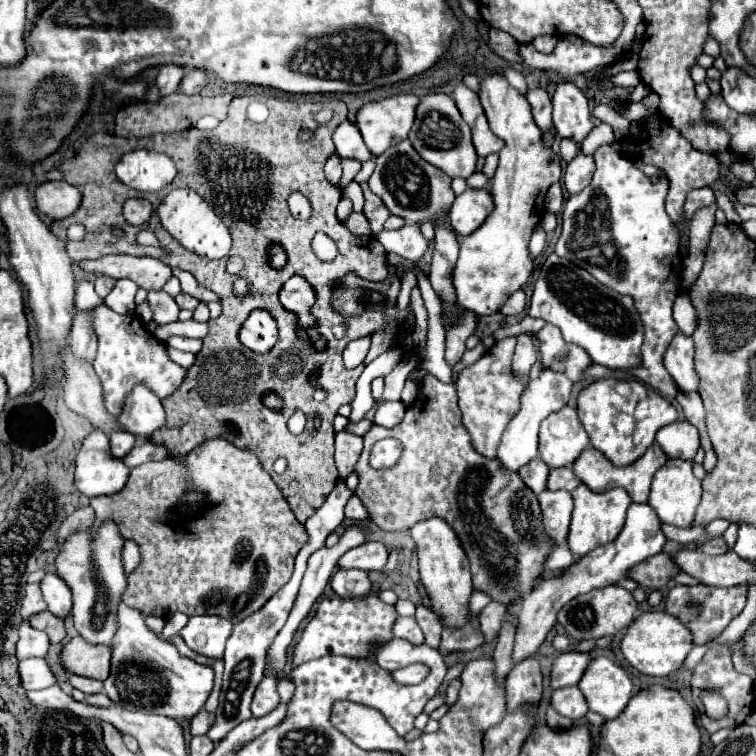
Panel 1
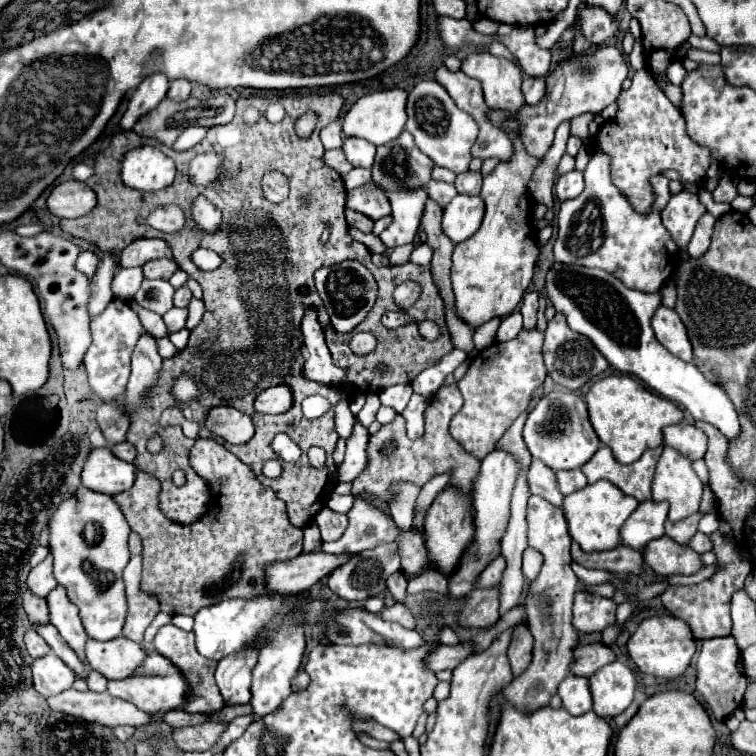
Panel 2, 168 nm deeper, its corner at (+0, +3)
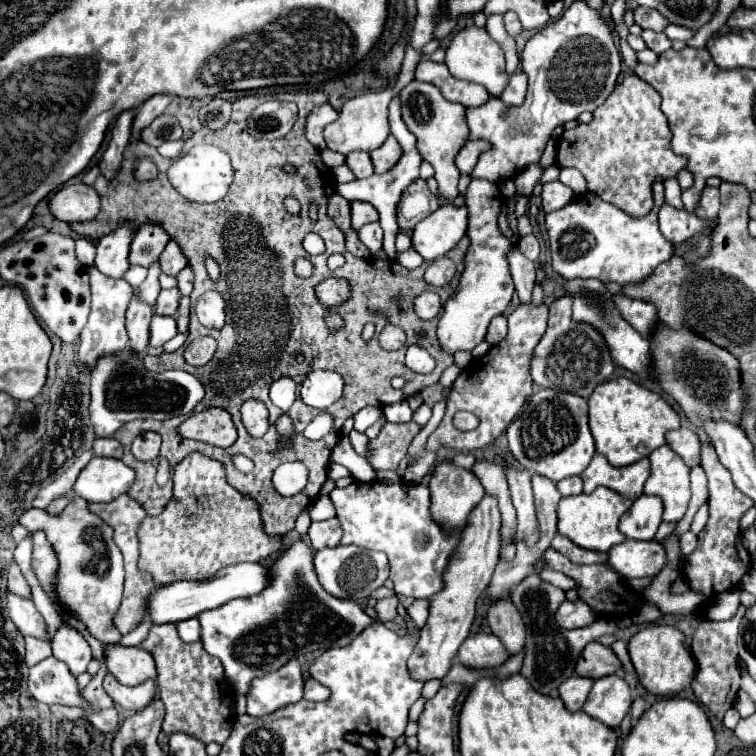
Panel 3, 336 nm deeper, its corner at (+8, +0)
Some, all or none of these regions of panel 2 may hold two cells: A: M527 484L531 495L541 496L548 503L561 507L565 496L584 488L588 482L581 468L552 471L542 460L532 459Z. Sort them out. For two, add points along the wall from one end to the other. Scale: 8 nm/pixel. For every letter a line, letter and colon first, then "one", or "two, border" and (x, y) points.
A: two, border (555, 471), (557, 488), (564, 497)

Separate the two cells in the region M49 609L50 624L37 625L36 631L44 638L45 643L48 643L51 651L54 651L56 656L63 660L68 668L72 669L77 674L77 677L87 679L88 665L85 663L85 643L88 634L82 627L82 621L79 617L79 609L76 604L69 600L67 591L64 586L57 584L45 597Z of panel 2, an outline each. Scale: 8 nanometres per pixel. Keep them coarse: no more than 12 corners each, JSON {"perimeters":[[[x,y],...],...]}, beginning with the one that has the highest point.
{"perimeters":[[[57,584],[45,597],[49,620],[85,660],[79,609]],[[54,625],[36,631],[77,677],[87,679],[87,663],[69,647]]]}

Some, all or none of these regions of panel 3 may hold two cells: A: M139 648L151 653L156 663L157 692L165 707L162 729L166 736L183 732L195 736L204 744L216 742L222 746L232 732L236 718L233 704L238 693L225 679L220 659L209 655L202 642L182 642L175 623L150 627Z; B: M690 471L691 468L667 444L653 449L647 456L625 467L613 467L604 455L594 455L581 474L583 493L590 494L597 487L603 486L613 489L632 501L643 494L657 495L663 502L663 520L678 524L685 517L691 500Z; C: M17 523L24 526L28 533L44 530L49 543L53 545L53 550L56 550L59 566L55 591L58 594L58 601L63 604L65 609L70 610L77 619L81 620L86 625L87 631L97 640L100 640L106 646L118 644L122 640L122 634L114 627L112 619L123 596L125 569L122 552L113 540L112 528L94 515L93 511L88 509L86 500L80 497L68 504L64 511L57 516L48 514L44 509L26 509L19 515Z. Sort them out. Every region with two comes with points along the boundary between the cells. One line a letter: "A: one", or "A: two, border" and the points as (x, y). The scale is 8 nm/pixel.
A: one
B: two, border (647, 456), (650, 463), (649, 475), (643, 484), (643, 493)
C: one

